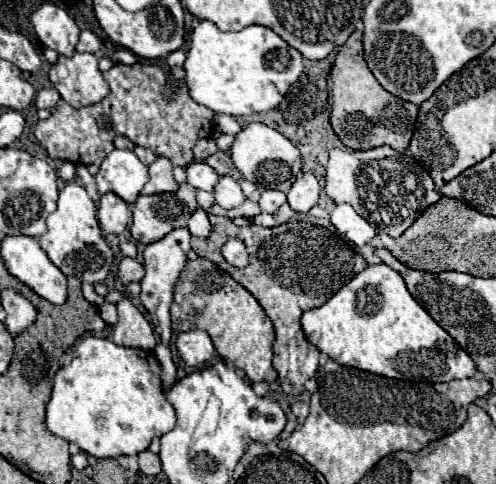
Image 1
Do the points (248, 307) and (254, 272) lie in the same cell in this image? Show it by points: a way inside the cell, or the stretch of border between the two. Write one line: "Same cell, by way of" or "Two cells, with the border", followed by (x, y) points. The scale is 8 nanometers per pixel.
Two cells, with the border (202, 257), (216, 263), (223, 271), (229, 273), (263, 307), (269, 319), (273, 322), (275, 330), (275, 342), (272, 348), (273, 356)

